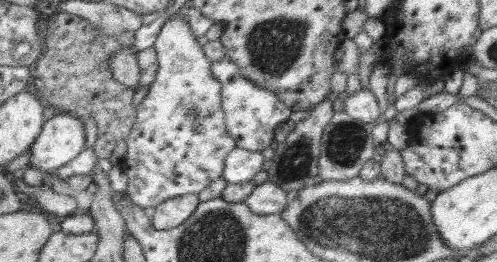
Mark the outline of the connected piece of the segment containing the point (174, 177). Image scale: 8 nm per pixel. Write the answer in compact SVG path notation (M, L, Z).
M176 16L171 20L167 20L157 38L154 45L155 49L158 51L160 59L160 71L159 76L154 84L151 85L149 94L143 99L143 102L138 105L139 112L137 115L137 122L132 130L132 133L128 136L126 140L128 145L127 157L123 162L123 168L128 177L128 187L127 191L131 195L134 201L137 201L137 205L141 207L148 207L150 210L156 209L157 206L163 204L166 200L171 200L175 197L190 195L190 194L201 194L207 187L210 187L211 183L218 181L223 177L224 172L227 169L227 159L238 147L238 143L235 137L232 137L230 129L228 129L227 124L227 112L223 108L223 83L215 77L213 72L214 62L212 59L208 58L205 46L198 43L194 31L185 16Z

